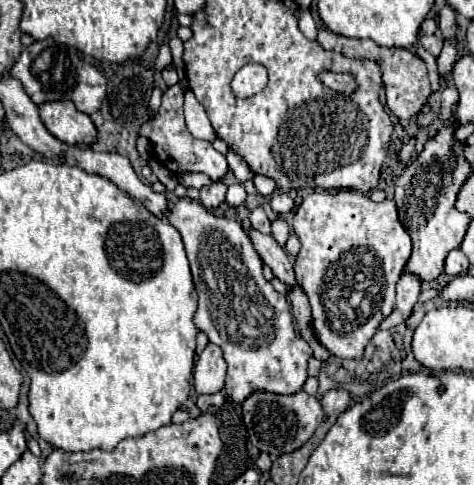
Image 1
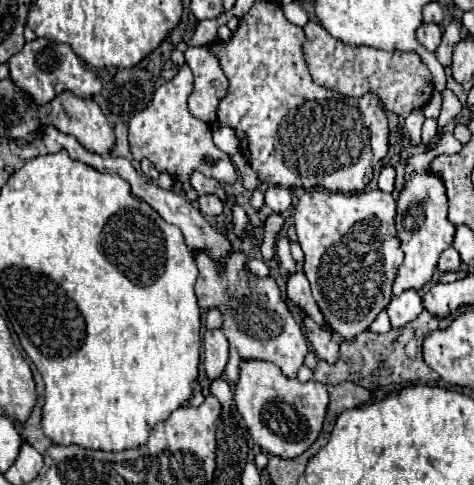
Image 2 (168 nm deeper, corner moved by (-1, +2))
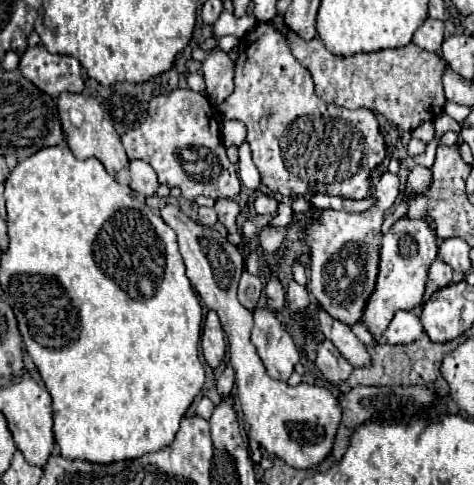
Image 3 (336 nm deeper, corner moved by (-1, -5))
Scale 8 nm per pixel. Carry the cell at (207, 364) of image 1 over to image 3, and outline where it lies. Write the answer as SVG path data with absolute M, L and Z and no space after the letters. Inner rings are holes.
M208 311L206 321L204 321L204 331L202 331L202 353L206 363L216 369L224 355L226 355L226 339L222 325L218 321L218 315L214 311Z

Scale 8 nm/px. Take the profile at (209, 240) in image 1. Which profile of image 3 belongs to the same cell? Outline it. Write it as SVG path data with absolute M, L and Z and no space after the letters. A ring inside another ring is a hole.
M256 307L252 313L252 345L256 347L262 363L266 363L268 375L272 379L288 381L294 365L300 361L300 351L296 349L294 339L268 307Z

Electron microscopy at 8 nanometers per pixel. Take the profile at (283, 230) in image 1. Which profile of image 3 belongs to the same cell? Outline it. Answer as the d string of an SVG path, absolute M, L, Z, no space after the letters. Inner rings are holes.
M290 281L290 285L288 285L288 289L286 289L288 293L288 305L290 305L290 309L294 309L294 311L304 311L304 309L308 309L308 305L310 305L310 295L308 295L308 289L304 287L304 285L298 285L296 281Z

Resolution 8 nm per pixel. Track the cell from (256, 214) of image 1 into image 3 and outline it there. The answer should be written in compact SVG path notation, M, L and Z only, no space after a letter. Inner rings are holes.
M248 143L240 145L238 153L240 153L240 159L238 159L238 175L240 175L242 183L244 183L250 191L256 191L258 185L260 185L260 173L258 173L258 169L256 169L256 165L252 163L252 155L250 155Z

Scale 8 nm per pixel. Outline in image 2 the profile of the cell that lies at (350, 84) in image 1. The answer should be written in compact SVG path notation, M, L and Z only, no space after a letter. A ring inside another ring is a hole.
M318 22L304 26L304 60L316 84L340 92L344 96L364 96L374 92L386 110L406 118L412 110L424 108L434 92L434 82L428 66L416 52L386 52L370 46L348 46L332 38Z

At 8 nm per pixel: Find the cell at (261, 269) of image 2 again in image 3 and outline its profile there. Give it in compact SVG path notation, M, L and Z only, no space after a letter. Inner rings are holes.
M244 271L242 277L240 277L240 285L238 285L238 301L246 309L254 309L258 305L260 295L262 295L262 281L260 281L260 277Z

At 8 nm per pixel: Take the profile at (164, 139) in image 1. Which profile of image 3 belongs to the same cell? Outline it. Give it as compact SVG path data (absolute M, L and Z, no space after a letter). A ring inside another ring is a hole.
M174 89L168 95L158 95L150 101L146 119L126 131L122 135L122 145L126 149L128 159L142 159L154 167L158 173L158 181L166 183L168 187L180 187L182 195L190 201L194 201L198 195L206 197L236 197L240 193L240 179L236 175L236 167L226 157L226 147L220 141L220 115L210 107L210 101L206 95L196 93L192 89Z

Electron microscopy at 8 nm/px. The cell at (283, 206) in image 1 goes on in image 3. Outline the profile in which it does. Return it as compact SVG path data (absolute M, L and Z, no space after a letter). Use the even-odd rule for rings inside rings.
M258 195L254 201L254 209L258 215L274 215L278 211L278 199L270 195Z

